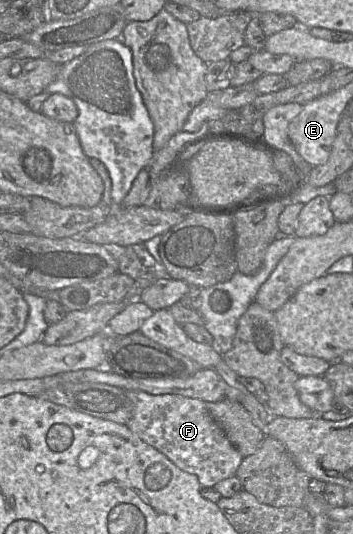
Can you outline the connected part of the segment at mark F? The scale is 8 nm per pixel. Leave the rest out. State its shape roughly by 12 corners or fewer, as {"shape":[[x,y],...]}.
{"shape":[[130,390],[126,424],[214,487],[243,457],[204,401]]}

